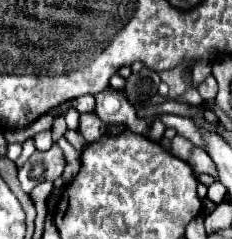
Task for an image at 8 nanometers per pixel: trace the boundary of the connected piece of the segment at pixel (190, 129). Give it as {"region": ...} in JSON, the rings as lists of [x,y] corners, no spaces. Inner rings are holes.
{"region":[[[163,114],[158,118],[165,124],[166,127],[174,128],[178,134],[184,136],[193,145],[205,150],[205,143],[201,139],[199,132],[189,117],[173,114]]]}

